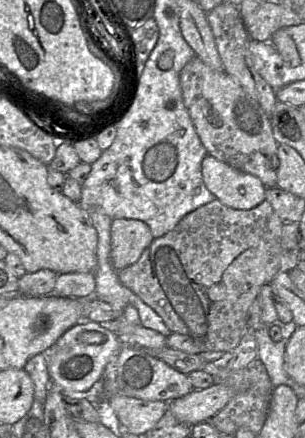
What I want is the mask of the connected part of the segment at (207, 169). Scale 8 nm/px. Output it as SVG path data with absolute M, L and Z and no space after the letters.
M209 154L202 160L201 170L207 189L225 206L250 210L265 200L267 188L259 178L239 171Z

